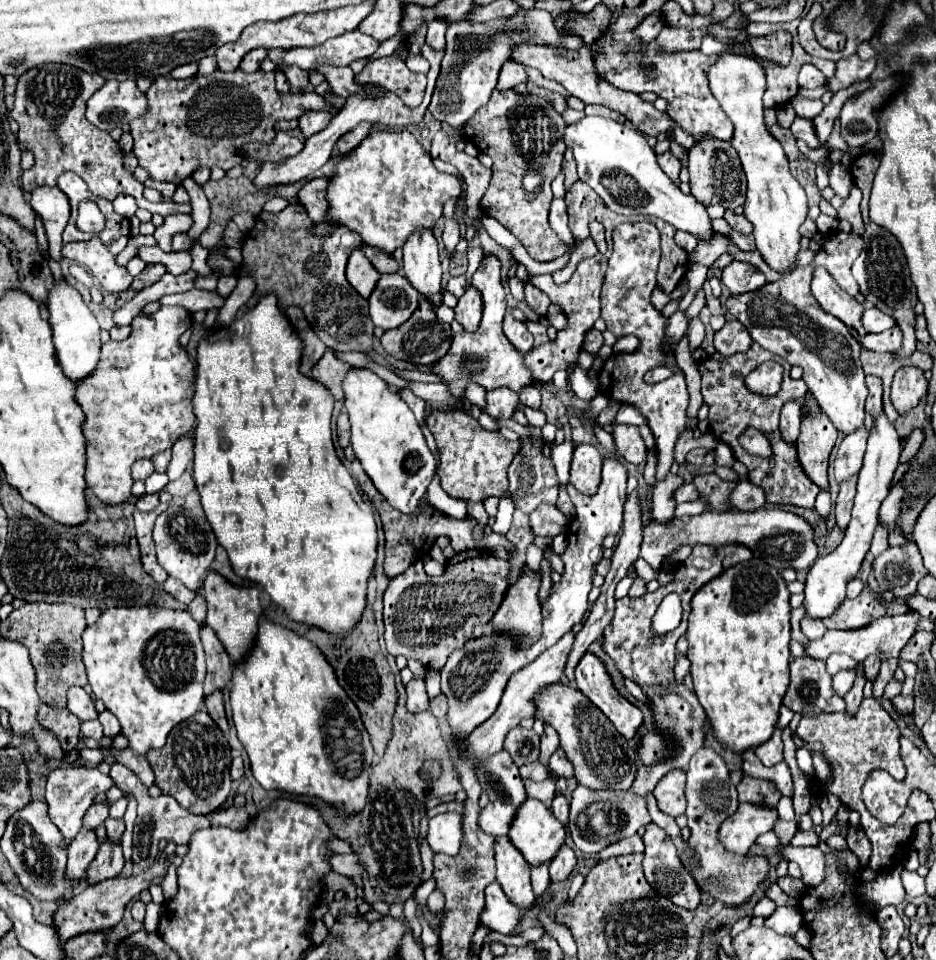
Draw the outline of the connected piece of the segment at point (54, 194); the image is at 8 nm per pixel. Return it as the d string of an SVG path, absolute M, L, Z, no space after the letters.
M41 186L31 192L31 206L43 220L50 256L60 262L63 246L62 233L71 214L69 200L65 200L65 194L59 188Z

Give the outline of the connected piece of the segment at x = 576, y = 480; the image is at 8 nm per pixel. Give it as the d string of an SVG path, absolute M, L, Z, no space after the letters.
M579 444L573 452L571 464L571 484L581 494L595 494L601 482L603 458L591 444Z

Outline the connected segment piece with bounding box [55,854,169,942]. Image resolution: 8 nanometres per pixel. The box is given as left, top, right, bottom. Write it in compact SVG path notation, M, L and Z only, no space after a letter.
M163 854L149 870L145 870L139 876L131 876L131 878L113 878L113 880L105 880L101 884L83 884L77 892L77 896L73 896L73 900L69 900L69 904L65 904L65 908L59 908L55 914L55 926L59 930L61 940L69 940L69 936L77 936L77 932L97 932L97 928L107 930L111 926L115 926L121 920L121 912L125 910L125 904L131 898L139 898L139 894L143 890L149 890L149 886L153 884L161 884L165 874L169 868L169 858Z

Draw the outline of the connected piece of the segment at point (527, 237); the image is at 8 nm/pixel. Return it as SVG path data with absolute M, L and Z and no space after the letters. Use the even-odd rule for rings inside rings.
M493 90L485 112L485 116L477 112L469 122L455 130L459 136L475 142L481 152L487 152L487 156L493 158L493 176L481 200L483 212L499 220L515 238L519 238L531 258L547 262L563 256L567 246L549 228L547 216L553 200L551 182L561 172L563 154L567 148L563 140L567 122L543 98L533 94L517 94L513 90ZM529 172L539 172L541 176L537 192L531 194L523 188L523 178Z

